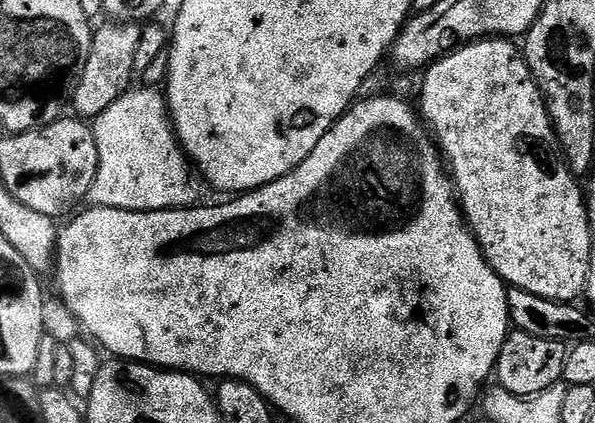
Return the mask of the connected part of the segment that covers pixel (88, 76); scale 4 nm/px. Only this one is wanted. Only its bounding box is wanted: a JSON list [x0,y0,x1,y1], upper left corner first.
[71,23,142,119]

